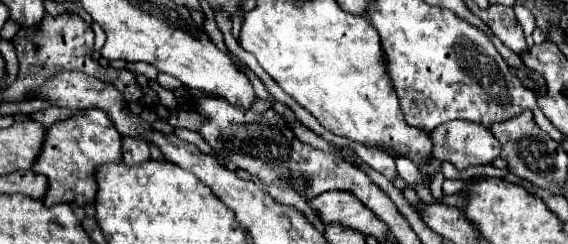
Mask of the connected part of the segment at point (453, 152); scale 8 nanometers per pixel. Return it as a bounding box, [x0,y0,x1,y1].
[420,121,502,175]

